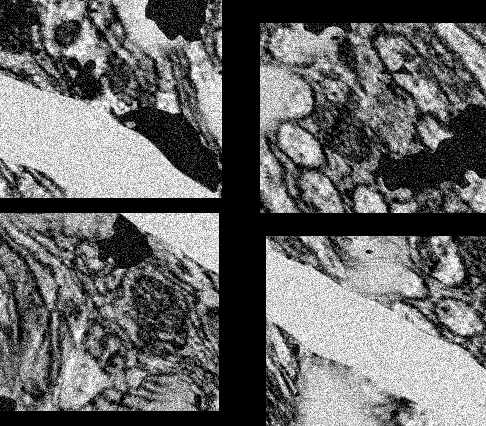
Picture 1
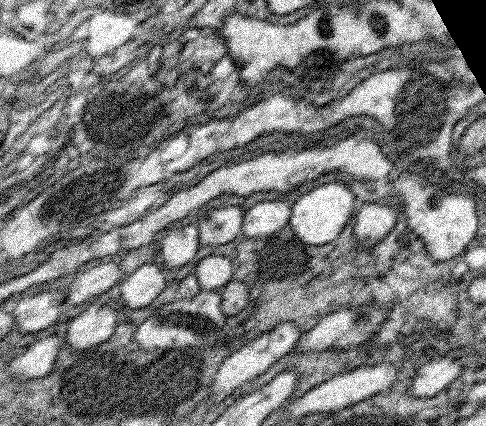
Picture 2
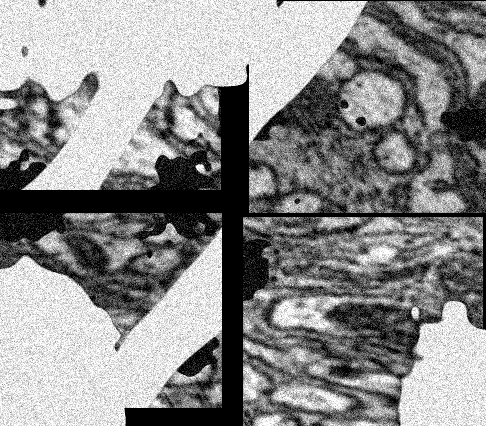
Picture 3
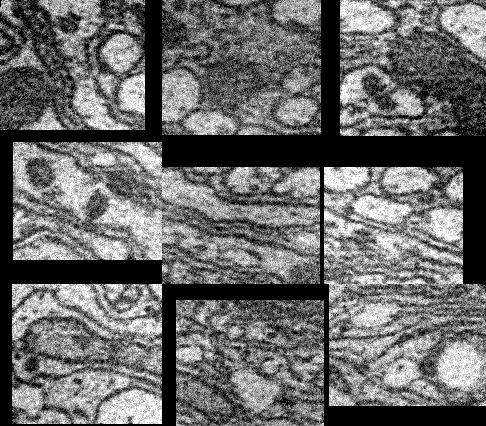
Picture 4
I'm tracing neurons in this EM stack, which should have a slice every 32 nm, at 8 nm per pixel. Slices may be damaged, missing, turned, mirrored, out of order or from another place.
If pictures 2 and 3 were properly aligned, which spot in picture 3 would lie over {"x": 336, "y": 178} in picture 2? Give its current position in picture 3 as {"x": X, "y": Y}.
{"x": 403, "y": 83}

